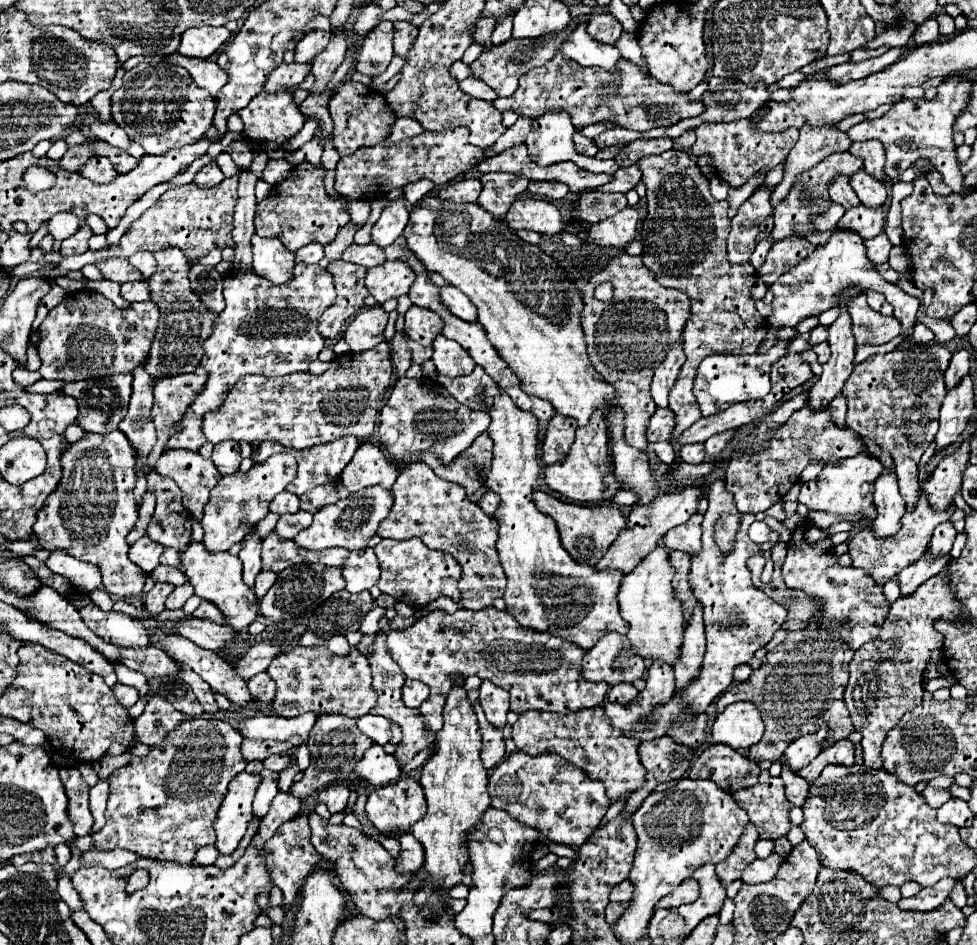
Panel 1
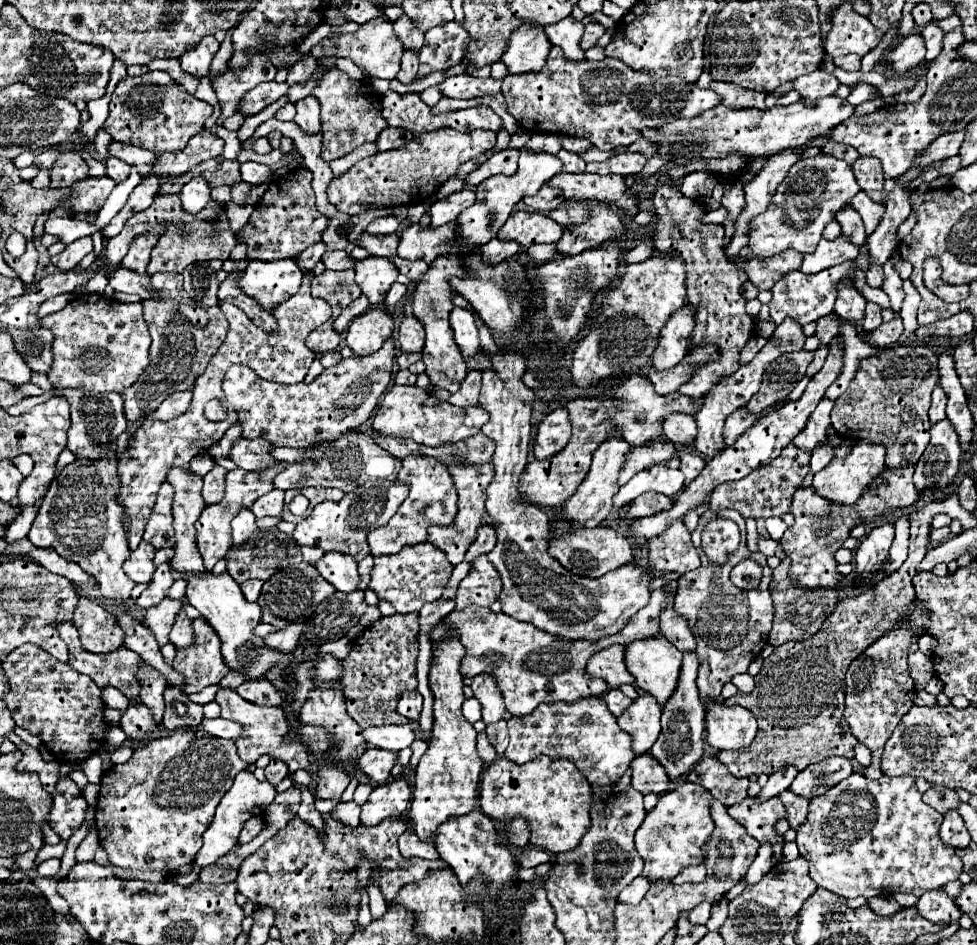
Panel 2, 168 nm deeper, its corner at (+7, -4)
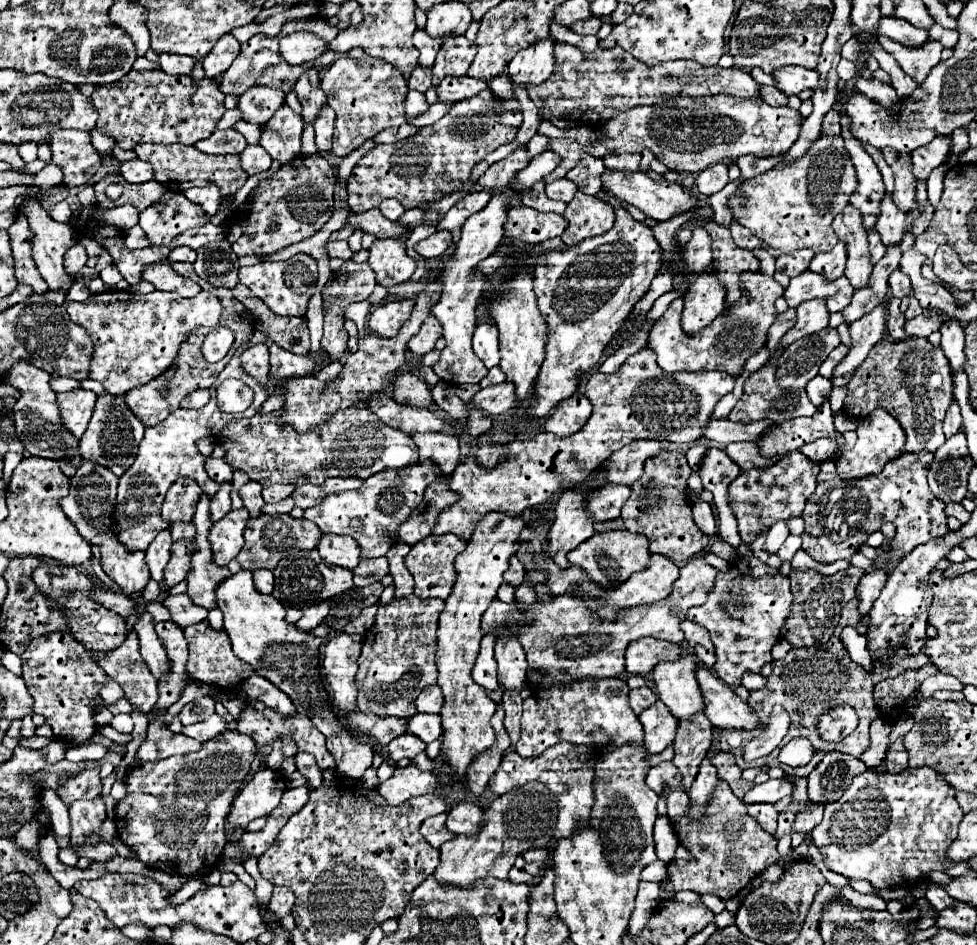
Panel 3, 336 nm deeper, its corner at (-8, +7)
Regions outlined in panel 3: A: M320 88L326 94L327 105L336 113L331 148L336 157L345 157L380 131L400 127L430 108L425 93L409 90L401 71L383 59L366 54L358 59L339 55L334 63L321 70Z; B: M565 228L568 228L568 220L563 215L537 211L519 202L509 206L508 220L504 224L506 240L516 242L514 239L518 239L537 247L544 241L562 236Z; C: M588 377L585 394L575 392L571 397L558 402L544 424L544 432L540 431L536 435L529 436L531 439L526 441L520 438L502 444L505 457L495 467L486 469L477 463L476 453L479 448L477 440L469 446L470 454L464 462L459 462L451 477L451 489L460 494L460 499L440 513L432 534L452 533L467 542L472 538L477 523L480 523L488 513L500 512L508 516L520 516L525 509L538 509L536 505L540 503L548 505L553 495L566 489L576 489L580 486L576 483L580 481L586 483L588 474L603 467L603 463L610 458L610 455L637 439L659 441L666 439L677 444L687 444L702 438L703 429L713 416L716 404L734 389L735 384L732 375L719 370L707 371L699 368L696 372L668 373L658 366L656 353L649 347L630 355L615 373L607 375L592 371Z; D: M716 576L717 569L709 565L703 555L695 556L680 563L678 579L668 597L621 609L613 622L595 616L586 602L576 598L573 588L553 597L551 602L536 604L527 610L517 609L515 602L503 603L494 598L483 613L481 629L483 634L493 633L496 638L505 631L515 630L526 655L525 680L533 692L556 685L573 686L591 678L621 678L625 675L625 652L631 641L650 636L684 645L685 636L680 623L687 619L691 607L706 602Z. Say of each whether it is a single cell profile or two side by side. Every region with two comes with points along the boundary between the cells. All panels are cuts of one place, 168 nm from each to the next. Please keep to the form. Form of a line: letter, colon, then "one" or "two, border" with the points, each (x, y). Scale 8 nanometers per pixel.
A: two, border (409, 90), (405, 94), (403, 101), (404, 115), (407, 119)
B: one
C: two, border (585, 394), (592, 409), (586, 422), (576, 432), (569, 436), (561, 437), (544, 431)
D: one

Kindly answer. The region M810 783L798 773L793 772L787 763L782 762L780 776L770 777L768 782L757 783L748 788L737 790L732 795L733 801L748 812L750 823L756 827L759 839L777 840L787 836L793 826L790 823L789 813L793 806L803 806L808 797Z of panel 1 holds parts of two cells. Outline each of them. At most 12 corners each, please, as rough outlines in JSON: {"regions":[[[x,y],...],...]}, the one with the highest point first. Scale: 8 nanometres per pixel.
{"regions":[[[782,762],[780,778],[786,799],[803,806],[810,783]],[[780,776],[731,795],[759,839],[787,836],[793,804]]]}

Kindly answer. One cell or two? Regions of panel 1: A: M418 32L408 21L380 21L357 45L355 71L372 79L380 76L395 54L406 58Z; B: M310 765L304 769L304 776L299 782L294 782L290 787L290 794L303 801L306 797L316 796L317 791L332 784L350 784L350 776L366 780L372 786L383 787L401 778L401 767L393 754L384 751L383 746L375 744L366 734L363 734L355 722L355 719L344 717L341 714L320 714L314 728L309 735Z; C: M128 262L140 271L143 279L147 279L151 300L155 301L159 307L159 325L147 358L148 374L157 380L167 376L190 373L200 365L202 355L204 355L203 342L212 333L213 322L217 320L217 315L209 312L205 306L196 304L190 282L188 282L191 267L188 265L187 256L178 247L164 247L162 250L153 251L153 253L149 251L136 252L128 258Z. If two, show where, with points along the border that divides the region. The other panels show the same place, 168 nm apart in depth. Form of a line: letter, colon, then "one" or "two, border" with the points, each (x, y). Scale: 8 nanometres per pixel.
A: two, border (393, 21), (392, 47), (395, 53)
B: two, border (374, 743), (353, 767), (355, 775)
C: two, border (153, 253), (156, 268), (147, 279)

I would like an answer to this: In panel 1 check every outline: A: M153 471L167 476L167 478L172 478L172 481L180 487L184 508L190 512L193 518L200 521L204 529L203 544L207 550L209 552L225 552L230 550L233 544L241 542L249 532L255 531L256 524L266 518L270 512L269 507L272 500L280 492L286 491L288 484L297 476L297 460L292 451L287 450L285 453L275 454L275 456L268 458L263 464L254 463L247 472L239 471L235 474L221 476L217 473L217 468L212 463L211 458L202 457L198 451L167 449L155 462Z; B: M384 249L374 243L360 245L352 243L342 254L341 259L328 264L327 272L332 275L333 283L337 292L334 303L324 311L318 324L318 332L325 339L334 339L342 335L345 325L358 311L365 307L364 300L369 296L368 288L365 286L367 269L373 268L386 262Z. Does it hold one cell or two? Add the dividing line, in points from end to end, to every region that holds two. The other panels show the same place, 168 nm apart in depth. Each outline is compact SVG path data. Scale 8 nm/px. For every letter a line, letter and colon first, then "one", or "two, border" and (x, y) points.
A: two, border (222, 476), (208, 494), (200, 520)
B: two, border (341, 259), (362, 265), (366, 269)

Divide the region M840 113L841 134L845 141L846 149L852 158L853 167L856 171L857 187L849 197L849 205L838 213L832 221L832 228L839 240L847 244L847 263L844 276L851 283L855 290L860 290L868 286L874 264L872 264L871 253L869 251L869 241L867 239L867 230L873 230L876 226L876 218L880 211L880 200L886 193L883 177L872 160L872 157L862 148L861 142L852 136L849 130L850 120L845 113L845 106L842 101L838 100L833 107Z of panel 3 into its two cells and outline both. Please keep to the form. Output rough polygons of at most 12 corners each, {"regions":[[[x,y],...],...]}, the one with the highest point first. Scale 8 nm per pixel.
{"regions":[[[844,103],[841,134],[856,171],[857,187],[849,204],[873,230],[886,193],[872,157],[852,136]],[[847,205],[832,221],[847,244],[844,276],[868,286],[872,264],[860,210]]]}

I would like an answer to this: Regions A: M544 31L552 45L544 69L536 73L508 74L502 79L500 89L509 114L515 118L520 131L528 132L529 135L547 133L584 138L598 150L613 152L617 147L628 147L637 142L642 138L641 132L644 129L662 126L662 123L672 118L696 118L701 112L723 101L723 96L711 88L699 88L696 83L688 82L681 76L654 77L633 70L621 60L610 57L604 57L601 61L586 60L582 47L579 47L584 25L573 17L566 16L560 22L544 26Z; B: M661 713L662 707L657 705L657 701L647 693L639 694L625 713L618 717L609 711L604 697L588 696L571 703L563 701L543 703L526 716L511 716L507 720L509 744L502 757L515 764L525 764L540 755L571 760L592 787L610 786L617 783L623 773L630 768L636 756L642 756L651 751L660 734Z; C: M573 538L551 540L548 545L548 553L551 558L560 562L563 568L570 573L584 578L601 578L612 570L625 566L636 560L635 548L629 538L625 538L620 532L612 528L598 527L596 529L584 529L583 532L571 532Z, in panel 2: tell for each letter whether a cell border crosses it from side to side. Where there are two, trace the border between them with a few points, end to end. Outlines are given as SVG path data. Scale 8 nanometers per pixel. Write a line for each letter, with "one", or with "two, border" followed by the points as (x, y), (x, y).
A: two, border (552, 45), (558, 45), (563, 54), (569, 59), (575, 61), (585, 60)
B: two, border (617, 717), (616, 722), (631, 739), (631, 749), (636, 755)
C: one

